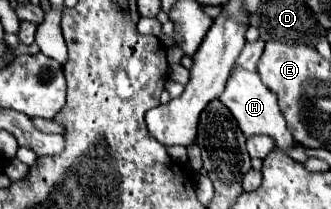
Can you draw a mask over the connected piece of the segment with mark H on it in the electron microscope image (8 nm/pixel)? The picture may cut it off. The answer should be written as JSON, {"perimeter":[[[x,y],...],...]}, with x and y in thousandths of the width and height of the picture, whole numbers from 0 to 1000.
{"perimeter":[[[713,330],[707,359],[695,359],[677,445],[665,455],[665,483],[695,522],[695,541],[707,550],[707,569],[719,579],[731,636],[743,656],[767,656],[767,646],[810,646],[828,665],[840,713],[876,713],[888,703],[888,656],[876,646],[864,579],[840,522],[834,464],[816,445],[816,426],[804,426],[804,407],[792,407],[785,368],[773,340],[743,340],[743,330]]]}

